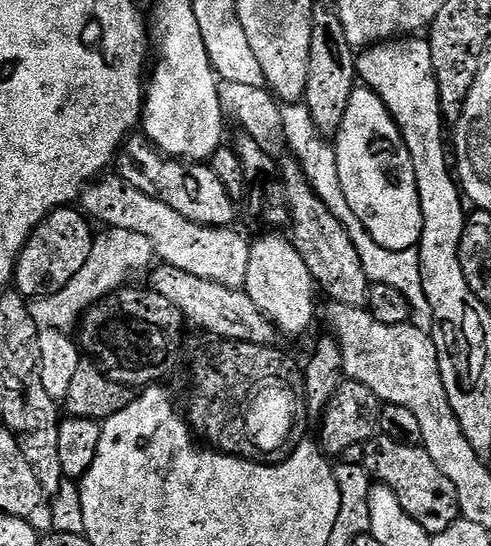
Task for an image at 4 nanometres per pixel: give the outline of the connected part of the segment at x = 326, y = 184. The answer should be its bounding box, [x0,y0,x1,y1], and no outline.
[280,104,431,329]

